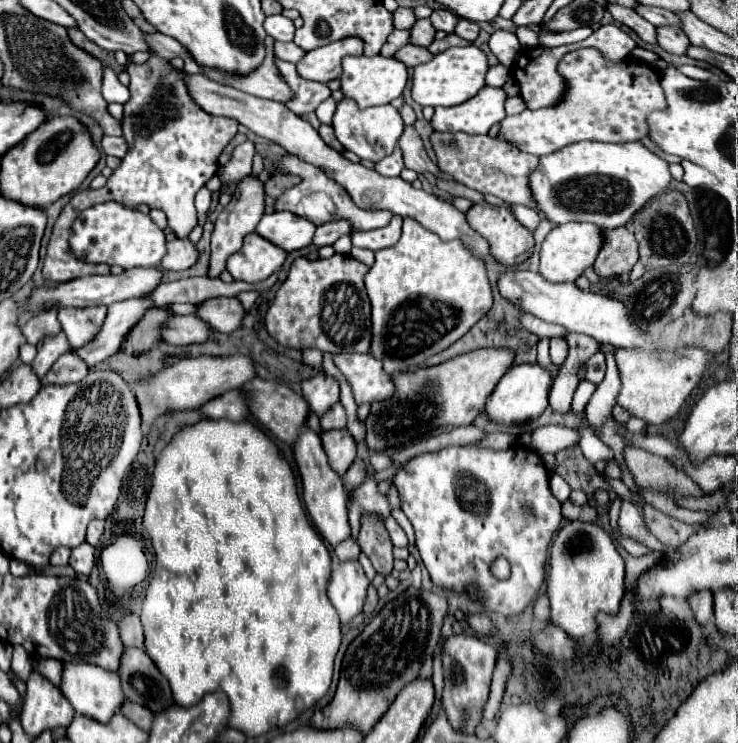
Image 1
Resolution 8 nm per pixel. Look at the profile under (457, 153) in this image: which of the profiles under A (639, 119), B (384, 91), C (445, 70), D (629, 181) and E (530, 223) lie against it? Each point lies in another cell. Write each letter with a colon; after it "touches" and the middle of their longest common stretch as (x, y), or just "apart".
A: touches (515, 145)
B: apart
C: apart
D: touches (529, 185)
E: touches (525, 206)

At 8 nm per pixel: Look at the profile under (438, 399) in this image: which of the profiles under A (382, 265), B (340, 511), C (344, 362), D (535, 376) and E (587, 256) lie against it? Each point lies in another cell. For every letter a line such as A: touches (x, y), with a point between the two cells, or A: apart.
A: touches (409, 369)
B: apart
C: touches (393, 395)
D: touches (495, 386)
E: apart

